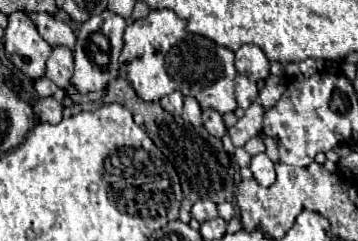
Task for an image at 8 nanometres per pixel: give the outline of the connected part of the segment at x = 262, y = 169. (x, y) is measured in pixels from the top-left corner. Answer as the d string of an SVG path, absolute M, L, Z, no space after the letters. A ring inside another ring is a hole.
M262 152L262 154L256 154L250 162L250 170L256 178L256 182L264 188L272 186L276 182L276 168L274 168L274 162Z

